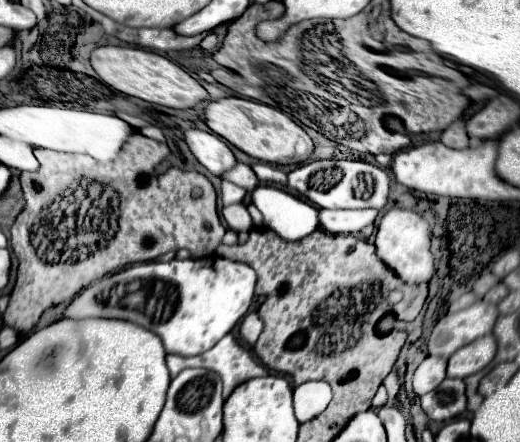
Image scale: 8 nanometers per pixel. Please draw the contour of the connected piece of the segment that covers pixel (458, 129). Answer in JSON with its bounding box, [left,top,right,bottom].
[439,117,469,149]

